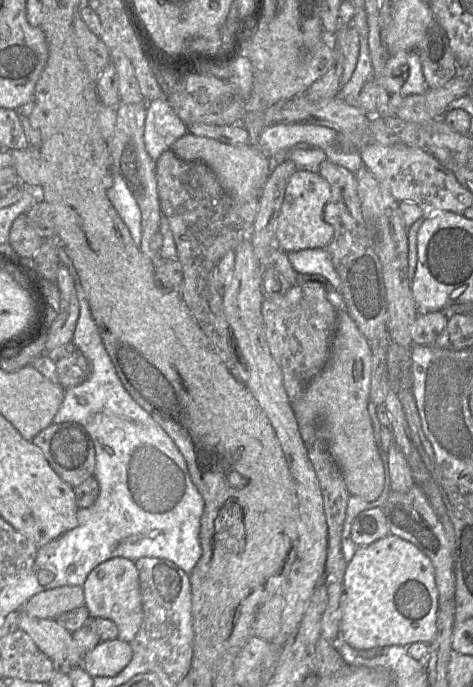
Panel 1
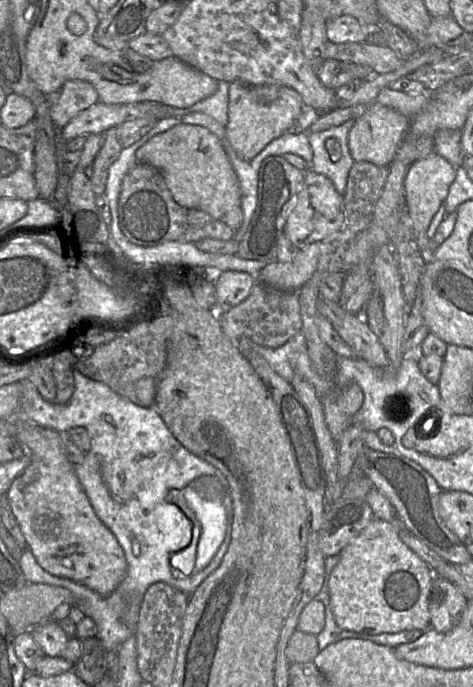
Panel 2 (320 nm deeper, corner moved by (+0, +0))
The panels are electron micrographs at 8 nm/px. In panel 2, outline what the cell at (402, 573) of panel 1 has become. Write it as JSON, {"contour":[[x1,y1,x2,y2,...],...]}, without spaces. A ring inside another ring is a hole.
{"contour":[[374,518,338,558,329,578,330,605,338,627,369,635,430,628,428,600,434,572,401,540,394,522]]}

